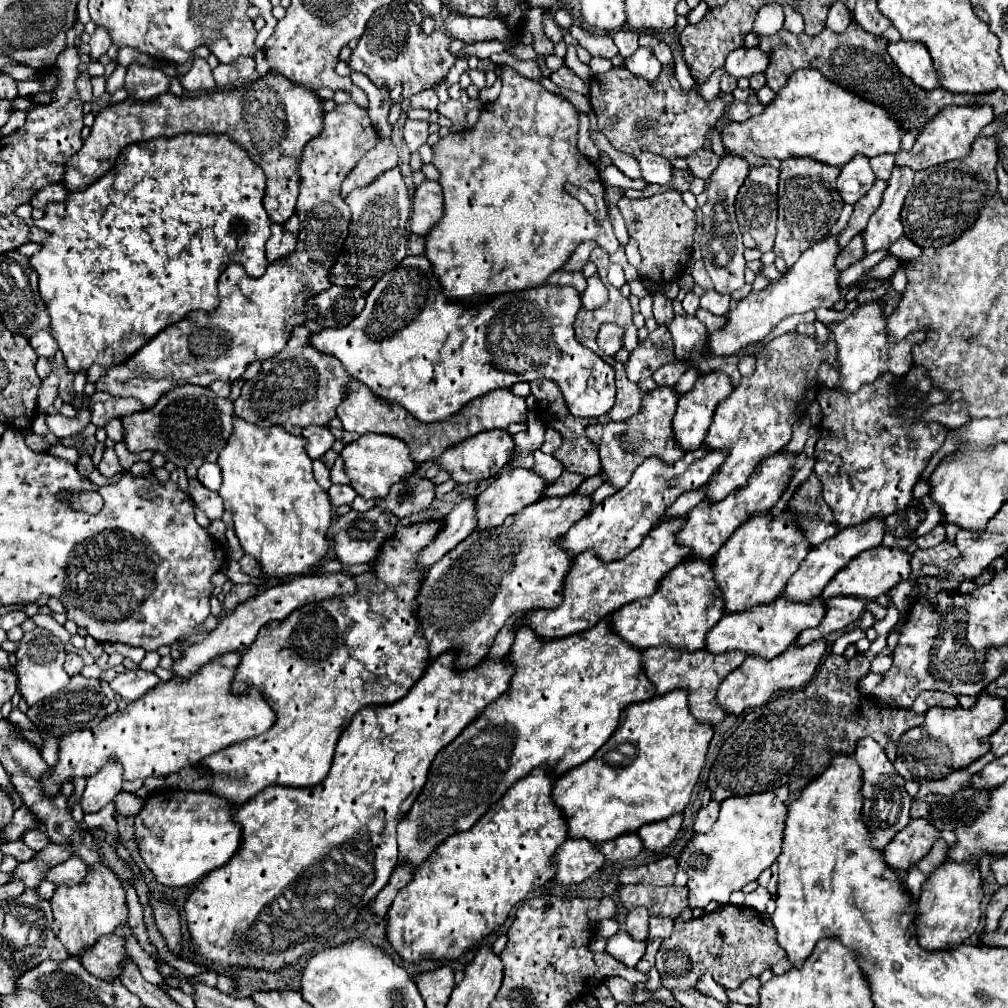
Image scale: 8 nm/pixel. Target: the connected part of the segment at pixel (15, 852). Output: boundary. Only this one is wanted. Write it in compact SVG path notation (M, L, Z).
M17 840L17 842L7 842L1 846L1 852L7 854L7 856L13 856L17 862L27 862L31 860L37 852L33 852L31 848L27 848L27 844L23 840Z

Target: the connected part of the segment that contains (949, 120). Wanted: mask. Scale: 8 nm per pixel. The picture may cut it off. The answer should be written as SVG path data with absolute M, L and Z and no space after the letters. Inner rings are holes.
M989 104L983 106L947 106L943 108L939 114L935 114L921 130L921 134L917 136L913 148L909 152L901 150L897 154L895 164L897 166L909 166L913 172L917 170L925 170L949 160L959 160L963 156L967 156L973 140L979 136L981 128L987 126L989 122L993 122L993 108Z

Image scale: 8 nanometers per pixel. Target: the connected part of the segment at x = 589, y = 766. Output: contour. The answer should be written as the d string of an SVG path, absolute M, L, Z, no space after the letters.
M683 688L673 690L653 700L627 706L621 712L617 732L579 768L571 768L555 780L553 800L565 814L571 838L587 838L593 844L603 844L625 832L635 832L643 824L665 820L679 814L689 804L691 792L697 784L701 768L705 764L707 748L713 738L713 726L697 722L689 712L687 692Z

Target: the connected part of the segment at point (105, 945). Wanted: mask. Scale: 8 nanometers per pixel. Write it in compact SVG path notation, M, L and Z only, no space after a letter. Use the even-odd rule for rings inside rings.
M111 934L111 936L103 936L103 940L99 940L99 944L91 948L91 952L83 952L81 964L93 976L113 982L115 978L121 976L123 962L127 958L129 954L125 950L125 940L121 936Z

